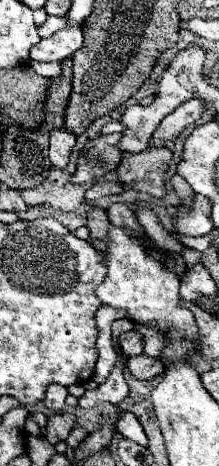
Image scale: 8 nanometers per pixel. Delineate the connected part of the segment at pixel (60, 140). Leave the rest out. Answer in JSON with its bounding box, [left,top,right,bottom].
[49,128,75,168]

